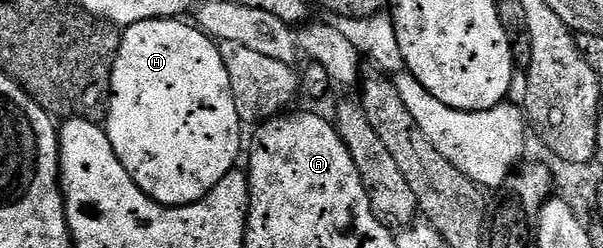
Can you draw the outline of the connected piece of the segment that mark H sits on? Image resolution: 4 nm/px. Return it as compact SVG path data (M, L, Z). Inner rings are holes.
M151 18L148 22L139 22L127 27L120 39L120 53L116 56L116 63L112 69L112 88L110 91L110 107L112 114L120 118L116 122L116 131L111 131L110 137L125 155L132 154L134 161L140 165L139 173L149 178L156 185L154 196L157 201L173 206L189 206L191 202L199 202L206 197L218 183L232 170L237 169L240 153L244 150L244 118L240 115L240 106L236 103L236 90L232 87L232 74L230 62L224 59L224 54L219 50L215 37L209 36L199 25L191 21L175 18Z

